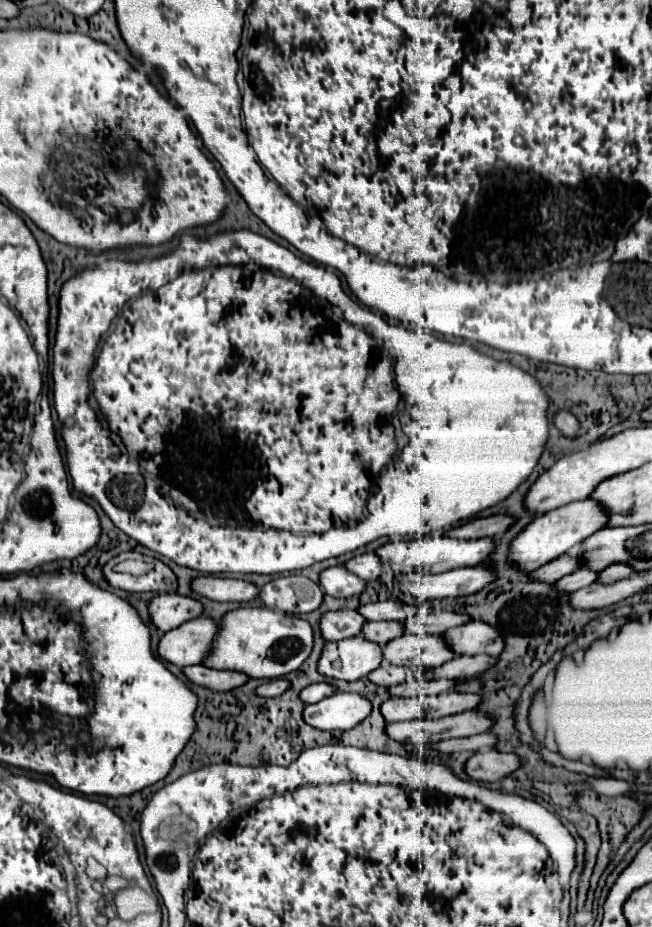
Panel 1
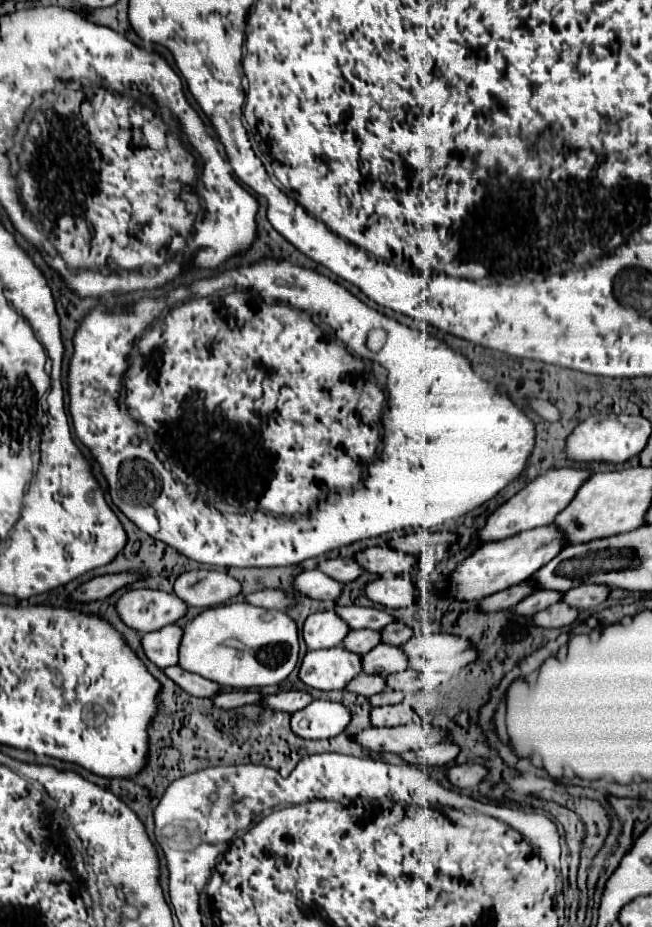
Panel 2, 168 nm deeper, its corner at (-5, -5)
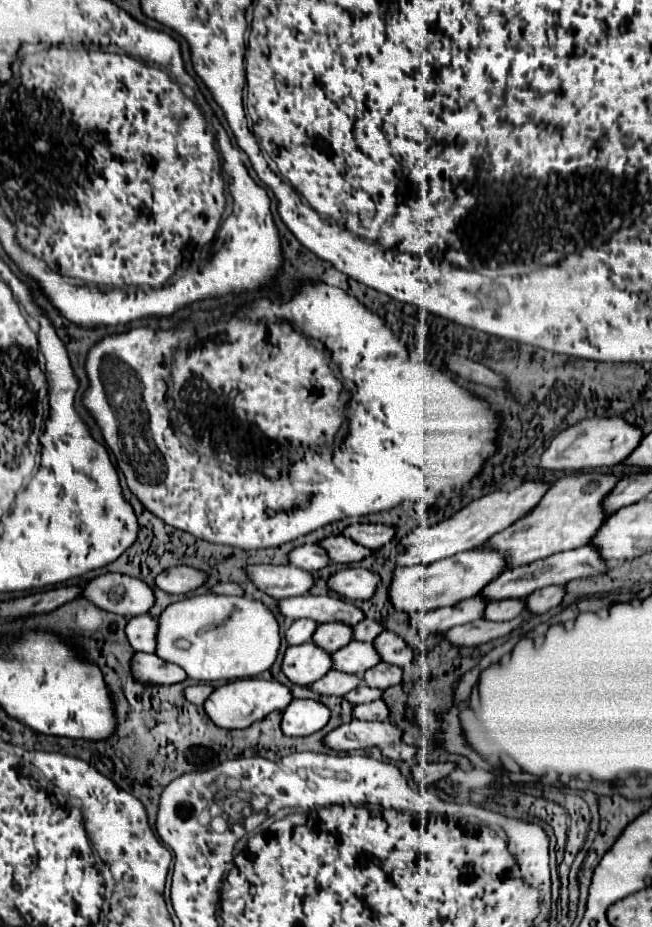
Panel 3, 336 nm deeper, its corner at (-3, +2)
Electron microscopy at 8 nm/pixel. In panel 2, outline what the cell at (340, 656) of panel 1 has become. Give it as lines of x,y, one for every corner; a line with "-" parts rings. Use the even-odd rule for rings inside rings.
343,647
307,651
299,667
299,679
321,691
343,689
359,673
361,657

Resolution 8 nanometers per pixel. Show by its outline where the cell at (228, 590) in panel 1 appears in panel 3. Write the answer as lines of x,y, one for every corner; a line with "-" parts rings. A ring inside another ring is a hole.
175,566
161,572
155,578
155,584
157,588
169,594
187,594
207,584
207,580
209,580
209,574
203,570
195,570
193,566

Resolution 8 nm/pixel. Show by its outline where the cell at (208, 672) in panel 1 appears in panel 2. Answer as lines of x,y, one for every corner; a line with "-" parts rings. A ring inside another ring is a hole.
177,665
165,667
163,673
169,679
173,679
185,693
195,695
195,697
213,697
219,691
219,685
217,683
213,683
209,679
203,679
199,675
193,675
193,673
189,673
189,671
185,671
185,669
177,667

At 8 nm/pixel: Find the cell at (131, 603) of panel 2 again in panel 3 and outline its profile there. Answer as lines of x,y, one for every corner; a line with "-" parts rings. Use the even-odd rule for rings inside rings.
103,574
87,582
85,598
89,598
99,608
135,618
147,614
155,604
155,592
143,580
131,578
127,574

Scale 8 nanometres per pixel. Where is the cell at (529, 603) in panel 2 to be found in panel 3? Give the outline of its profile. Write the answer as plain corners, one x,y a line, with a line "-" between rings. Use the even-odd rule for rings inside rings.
507,598
507,600
489,602
485,608
485,618
495,620
495,622
511,620
523,614
523,608
525,608
525,598

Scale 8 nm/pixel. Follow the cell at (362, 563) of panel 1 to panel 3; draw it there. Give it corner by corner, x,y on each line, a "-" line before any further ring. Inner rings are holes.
305,544
301,548
295,548
289,554
289,560
291,560
291,564
295,564
307,572
317,572
317,570
329,566
329,562
331,562
329,554
323,548
319,548
317,544

